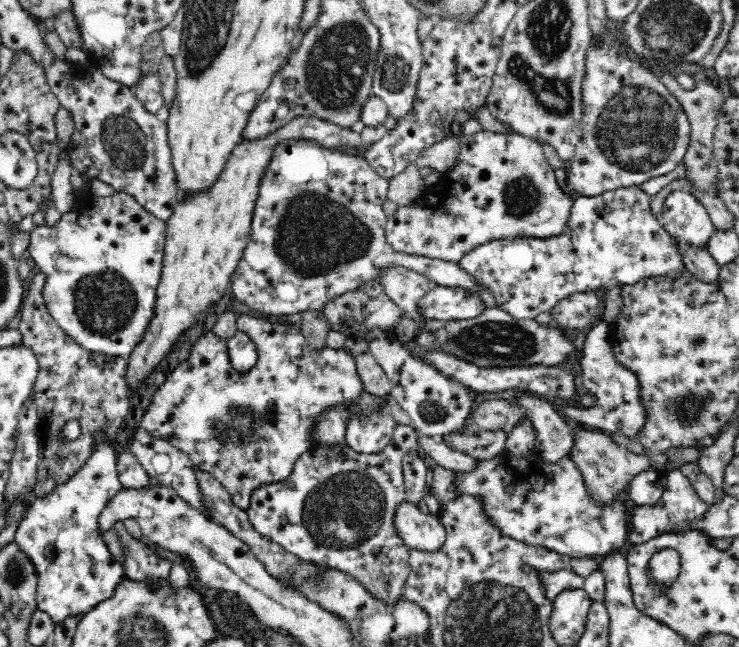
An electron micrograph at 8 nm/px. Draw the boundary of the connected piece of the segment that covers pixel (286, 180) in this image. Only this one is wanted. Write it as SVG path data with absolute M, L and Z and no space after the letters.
M287 138L273 148L262 176L251 220L250 242L231 278L235 299L251 310L265 315L322 310L328 302L359 290L367 282L378 281L397 267L425 275L436 285L468 290L486 309L501 306L491 289L482 285L459 262L437 261L394 250L386 237L387 216L382 207L389 181L370 166L361 151L348 154L337 148L329 149L312 139Z

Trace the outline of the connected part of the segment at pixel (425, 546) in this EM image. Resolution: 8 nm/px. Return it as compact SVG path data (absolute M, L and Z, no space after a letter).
M402 499L393 514L393 525L404 544L410 548L431 551L440 548L445 530L438 515L424 514L412 501Z

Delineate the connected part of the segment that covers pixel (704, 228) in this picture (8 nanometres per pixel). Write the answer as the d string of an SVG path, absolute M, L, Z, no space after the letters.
M676 190L666 198L661 224L668 230L672 239L679 240L679 242L688 242L689 244L698 244L701 248L706 248L706 242L715 230L706 209L687 190Z

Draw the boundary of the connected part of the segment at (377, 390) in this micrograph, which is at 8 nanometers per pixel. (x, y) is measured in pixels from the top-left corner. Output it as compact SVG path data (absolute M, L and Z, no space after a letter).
M364 352L355 357L358 373L364 381L364 390L373 396L384 397L391 392L390 379L378 365L372 353Z

